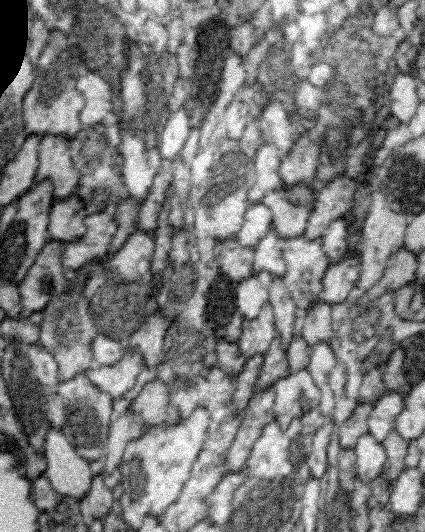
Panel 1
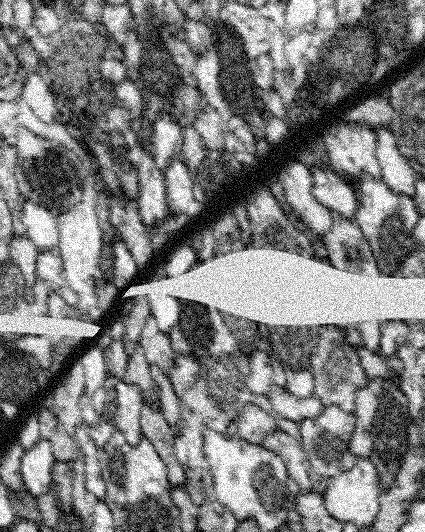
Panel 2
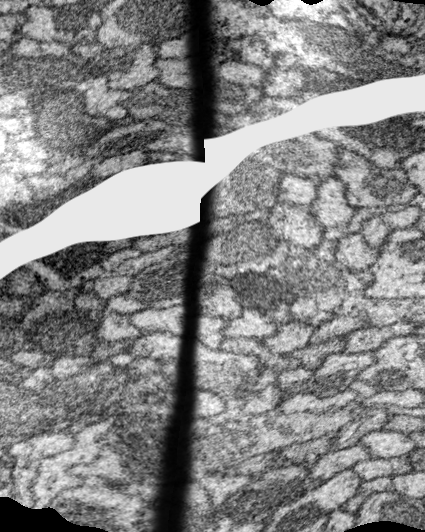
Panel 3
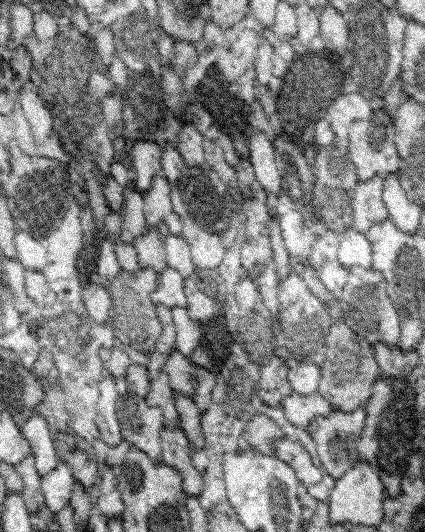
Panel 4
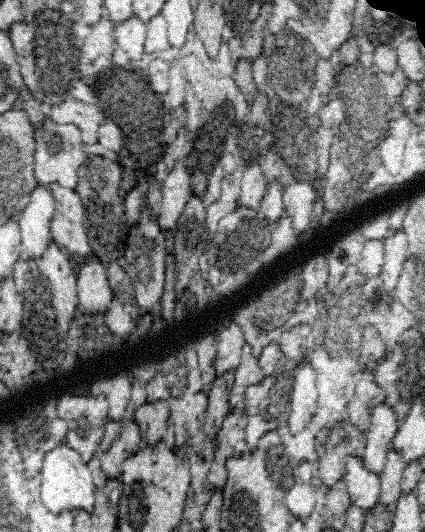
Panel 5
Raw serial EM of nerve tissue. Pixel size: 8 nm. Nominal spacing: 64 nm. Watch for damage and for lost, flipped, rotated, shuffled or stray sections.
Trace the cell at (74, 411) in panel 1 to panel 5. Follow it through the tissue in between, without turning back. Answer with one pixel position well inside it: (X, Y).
(85, 419)

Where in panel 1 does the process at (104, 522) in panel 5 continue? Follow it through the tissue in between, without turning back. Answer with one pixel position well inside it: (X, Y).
(100, 499)

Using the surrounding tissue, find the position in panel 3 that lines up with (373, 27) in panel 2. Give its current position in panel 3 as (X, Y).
(32, 89)

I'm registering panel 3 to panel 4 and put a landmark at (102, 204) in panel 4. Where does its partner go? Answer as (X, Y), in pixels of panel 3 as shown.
(167, 378)

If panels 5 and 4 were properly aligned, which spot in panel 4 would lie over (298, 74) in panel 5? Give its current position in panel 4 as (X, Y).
(129, 55)

